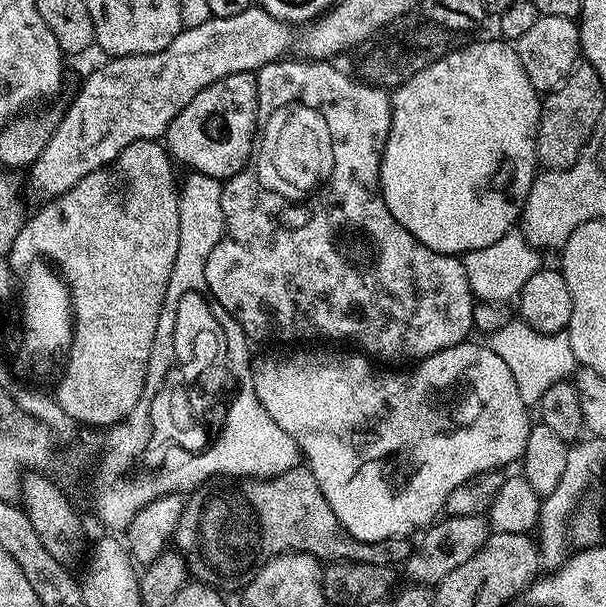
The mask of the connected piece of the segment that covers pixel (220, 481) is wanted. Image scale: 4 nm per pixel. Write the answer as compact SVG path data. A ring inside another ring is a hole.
M307 466L292 468L267 480L219 476L205 481L188 493L185 509L171 540L176 551L184 556L190 577L196 583L210 584L218 590L240 589L248 584L253 573L261 567L257 560L263 564L268 560L265 552L274 552L276 556L281 552L297 552L297 540L301 540L301 552L310 552L311 555L315 552L333 552L338 560L390 566L404 565L415 547L414 541L409 538L379 542L363 542L355 538L341 525L339 518L335 518L331 506L325 501L325 495L319 490L319 484L315 482L315 474ZM289 504L293 504L293 512L285 512Z

